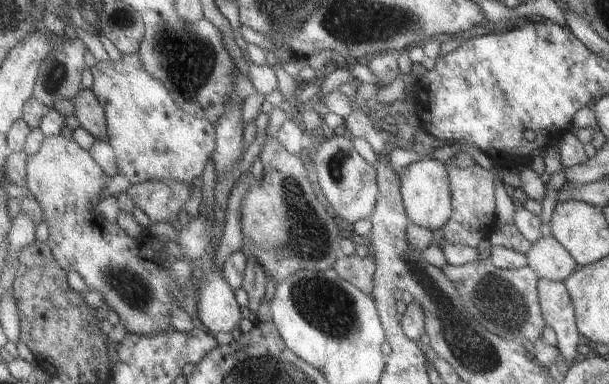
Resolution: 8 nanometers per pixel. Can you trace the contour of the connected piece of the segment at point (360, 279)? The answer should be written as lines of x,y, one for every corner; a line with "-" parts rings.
373,255
358,257
338,256
331,266
332,270
346,282
355,286
360,292
370,295
372,290
372,274
375,271

